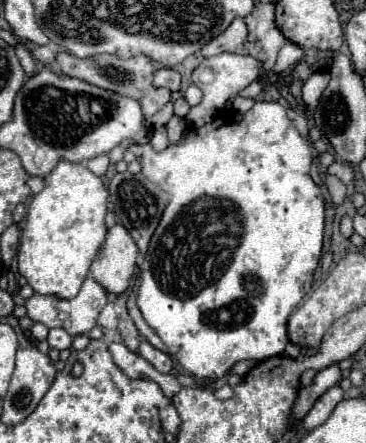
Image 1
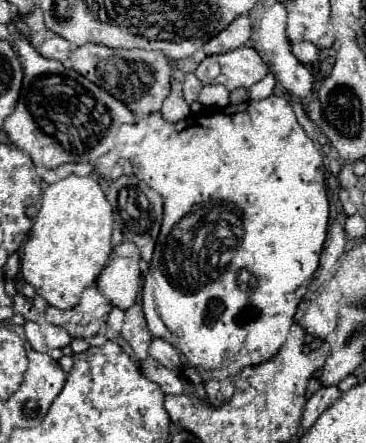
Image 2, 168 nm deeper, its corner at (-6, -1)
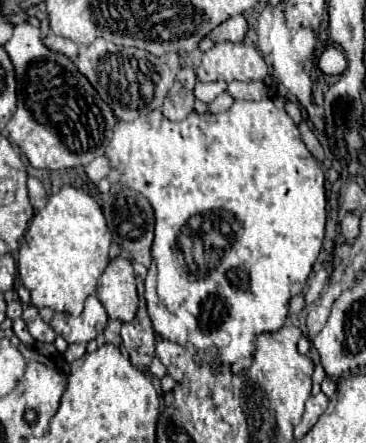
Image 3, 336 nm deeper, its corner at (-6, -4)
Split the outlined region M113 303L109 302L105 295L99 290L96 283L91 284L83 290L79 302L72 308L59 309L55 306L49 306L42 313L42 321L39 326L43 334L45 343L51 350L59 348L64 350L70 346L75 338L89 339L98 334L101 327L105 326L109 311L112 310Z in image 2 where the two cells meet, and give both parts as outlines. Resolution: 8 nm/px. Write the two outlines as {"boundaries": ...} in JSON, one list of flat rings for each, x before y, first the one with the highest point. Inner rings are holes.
{"boundaries":[[[96,283,83,290,79,302,72,308,49,306,42,313,42,321,65,328,73,339,89,339,105,326,113,303,109,302]],[[44,321,39,323,41,332,43,334,45,343,49,346,51,350,59,348,59,350,64,350,67,346,70,346,71,341,73,341,73,336,62,328,62,326,55,326,52,324,47,324]]]}

